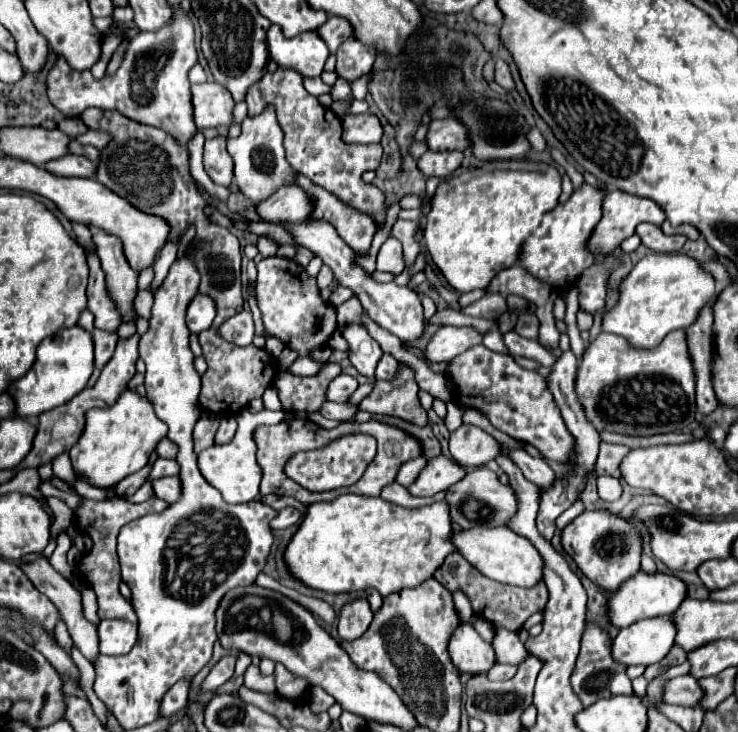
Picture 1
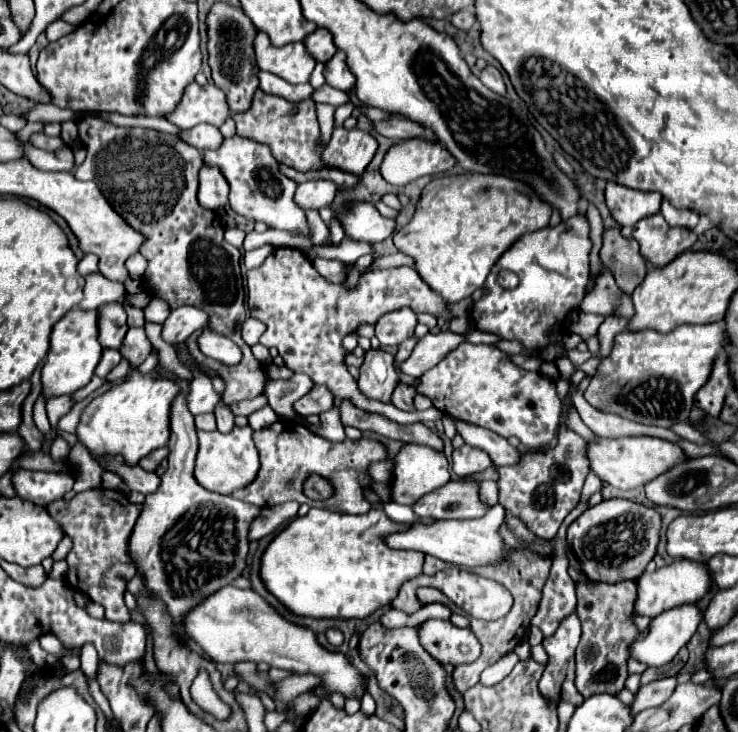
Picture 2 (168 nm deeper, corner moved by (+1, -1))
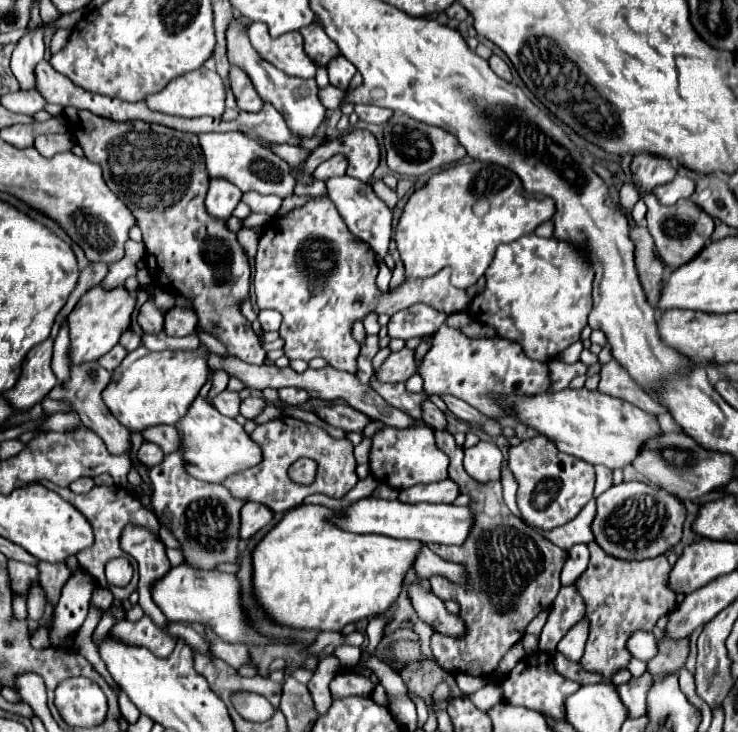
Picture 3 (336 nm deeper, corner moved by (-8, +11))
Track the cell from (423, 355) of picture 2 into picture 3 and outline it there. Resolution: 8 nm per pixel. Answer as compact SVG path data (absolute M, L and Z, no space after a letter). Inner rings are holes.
M399 350L393 352L377 370L375 378L383 384L397 384L397 382L407 382L409 376L415 374L415 358L413 350Z

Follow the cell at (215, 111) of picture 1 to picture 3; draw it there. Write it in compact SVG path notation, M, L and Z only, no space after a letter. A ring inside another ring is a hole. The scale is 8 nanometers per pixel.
M197 68L193 72L187 72L185 76L177 76L177 80L171 80L161 92L145 98L147 106L155 112L183 116L183 118L197 118L197 116L213 116L219 118L225 110L225 90L223 80L217 72L211 72L207 68Z

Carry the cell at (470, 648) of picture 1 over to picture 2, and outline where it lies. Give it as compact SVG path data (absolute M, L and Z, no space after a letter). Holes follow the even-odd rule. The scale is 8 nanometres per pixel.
M426 620L420 626L422 646L444 666L470 664L480 658L480 642L470 628L458 628L450 620Z

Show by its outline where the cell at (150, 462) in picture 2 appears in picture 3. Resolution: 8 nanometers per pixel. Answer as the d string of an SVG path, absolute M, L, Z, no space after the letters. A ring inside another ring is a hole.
M145 440L145 442L141 444L139 452L137 452L137 460L139 460L143 466L153 468L155 464L159 464L159 462L163 460L163 452L161 452L161 448L159 448L157 444Z

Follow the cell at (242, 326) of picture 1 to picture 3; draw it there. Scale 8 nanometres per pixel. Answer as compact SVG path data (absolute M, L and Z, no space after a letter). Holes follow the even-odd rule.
M261 310L259 320L261 320L261 326L265 332L279 330L279 326L281 326L281 314L277 310Z

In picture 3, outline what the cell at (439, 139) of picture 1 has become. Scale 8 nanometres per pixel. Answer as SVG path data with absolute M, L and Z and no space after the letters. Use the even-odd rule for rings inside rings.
M357 104L355 106L355 114L359 116L359 120L369 122L369 124L385 124L391 116L391 110L387 108L379 108L379 106L363 106Z

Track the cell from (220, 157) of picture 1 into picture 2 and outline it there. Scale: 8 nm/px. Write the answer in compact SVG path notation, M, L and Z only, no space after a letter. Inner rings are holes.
M202 164L198 178L200 178L198 200L204 208L216 210L228 204L228 182L224 180L224 176L220 176L218 168L208 168L206 164Z

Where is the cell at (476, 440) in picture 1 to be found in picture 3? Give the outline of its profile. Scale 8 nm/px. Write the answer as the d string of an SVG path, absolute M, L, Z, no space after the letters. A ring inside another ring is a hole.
M481 440L477 446L465 448L463 466L467 474L479 480L481 484L501 478L501 462L503 462L503 454L493 442Z

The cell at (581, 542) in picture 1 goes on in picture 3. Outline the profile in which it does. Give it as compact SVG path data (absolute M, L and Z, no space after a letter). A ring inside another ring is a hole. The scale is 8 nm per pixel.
M621 482L597 498L593 534L607 554L623 560L645 560L671 550L683 536L683 522L685 506L677 496L645 482Z

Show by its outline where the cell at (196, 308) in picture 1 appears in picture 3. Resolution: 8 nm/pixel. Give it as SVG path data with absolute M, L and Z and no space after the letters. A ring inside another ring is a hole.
M171 308L165 314L165 332L169 336L189 336L195 332L195 326L197 326L197 314L193 310Z

